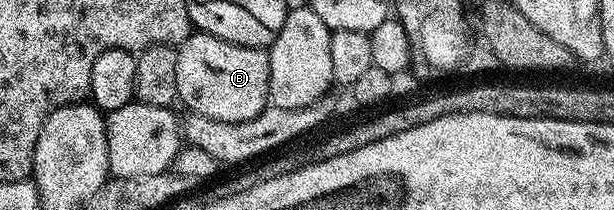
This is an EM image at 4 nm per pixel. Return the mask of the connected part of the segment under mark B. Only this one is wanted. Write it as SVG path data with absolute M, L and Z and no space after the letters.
M190 32L189 38L177 49L175 87L180 104L185 104L189 113L198 113L207 119L219 119L223 123L239 123L243 119L255 119L255 115L262 113L270 104L268 52L227 43L210 33Z

